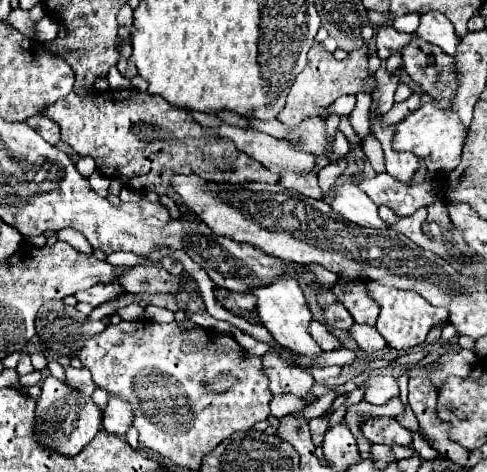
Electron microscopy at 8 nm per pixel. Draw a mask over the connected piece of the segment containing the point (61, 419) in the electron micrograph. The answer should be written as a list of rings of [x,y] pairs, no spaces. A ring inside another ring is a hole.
[[[53,376],[45,378],[35,410],[35,436],[37,436],[35,440],[39,440],[43,448],[59,452],[63,456],[77,456],[85,448],[85,444],[89,444],[95,438],[101,426],[103,414],[93,400],[89,400],[83,392],[69,388],[67,384],[59,382]]]

